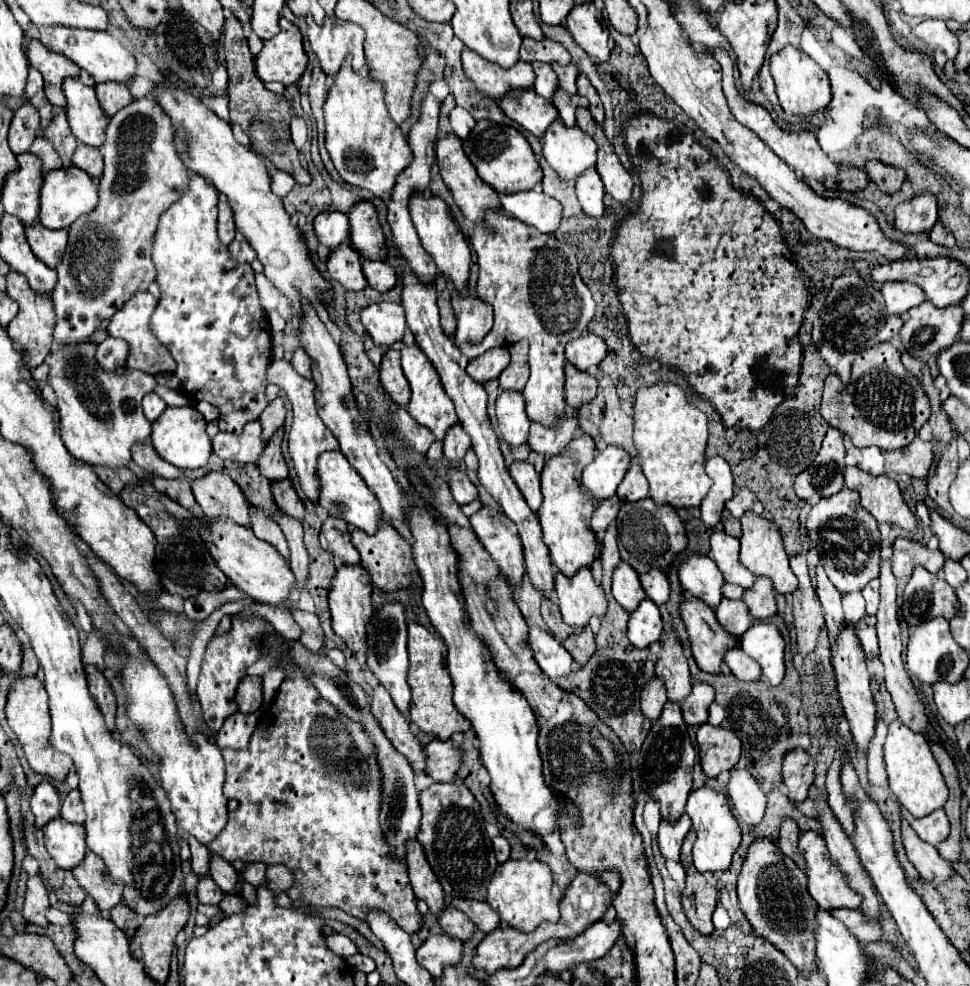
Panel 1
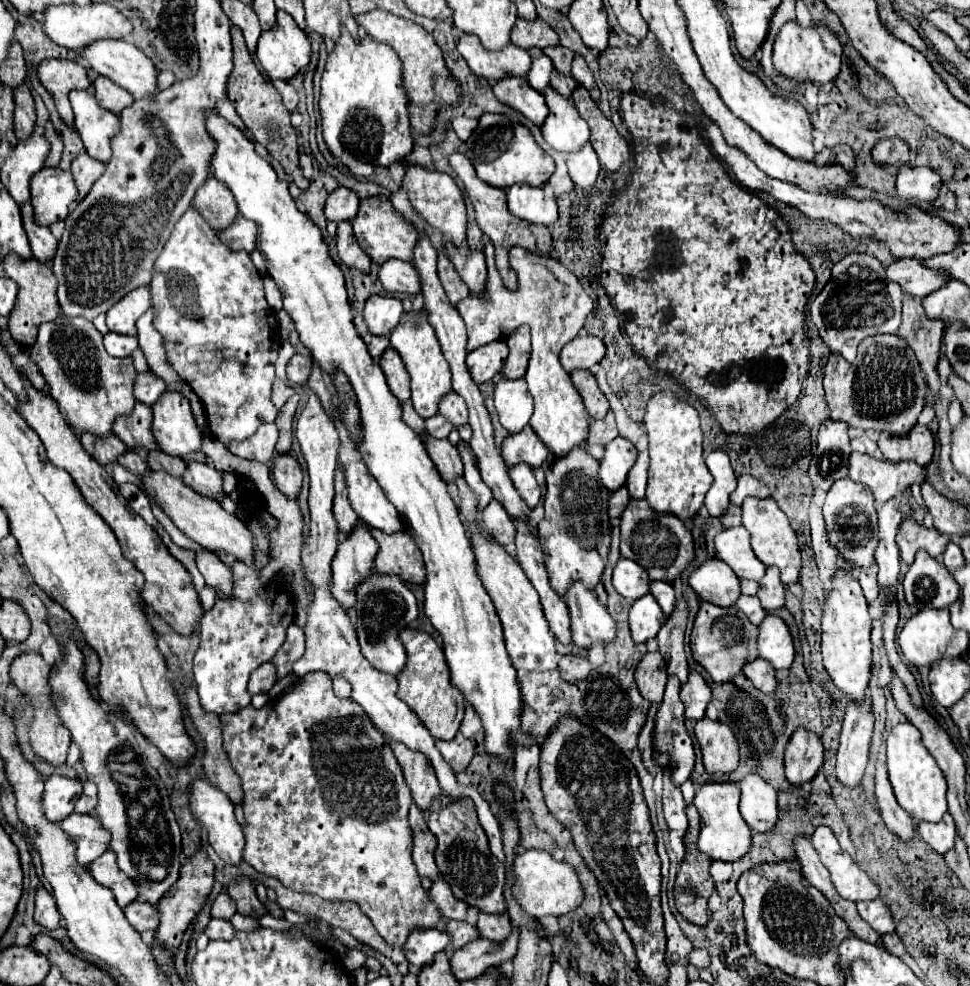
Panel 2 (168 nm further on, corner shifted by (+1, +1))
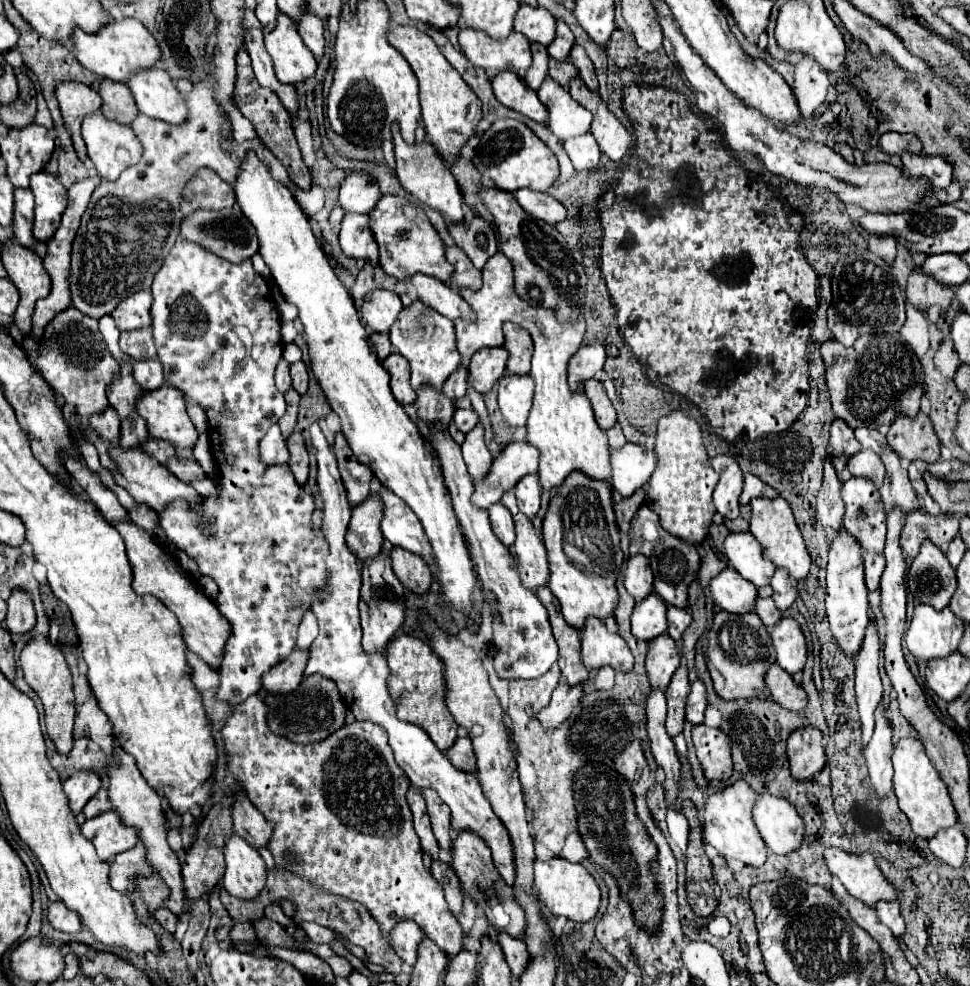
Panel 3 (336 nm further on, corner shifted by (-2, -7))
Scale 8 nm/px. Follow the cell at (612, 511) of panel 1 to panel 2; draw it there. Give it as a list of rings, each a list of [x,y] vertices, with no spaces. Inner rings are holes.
[[[623,486],[617,492],[613,492],[609,498],[609,520],[617,520],[627,504],[629,504],[629,494],[627,488]]]

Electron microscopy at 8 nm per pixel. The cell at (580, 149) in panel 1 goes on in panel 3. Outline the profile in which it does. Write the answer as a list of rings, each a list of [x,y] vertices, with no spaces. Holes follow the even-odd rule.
[[[546,76],[542,88],[538,88],[538,98],[550,112],[548,118],[550,130],[560,140],[568,140],[590,130],[592,114],[586,108],[580,108],[580,104],[570,96],[568,88],[560,86],[550,76]]]

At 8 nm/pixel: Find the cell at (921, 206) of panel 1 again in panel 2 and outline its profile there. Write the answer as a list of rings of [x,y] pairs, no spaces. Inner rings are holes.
[[[899,168],[897,198],[903,202],[933,202],[937,198],[939,186],[941,178],[931,168]]]

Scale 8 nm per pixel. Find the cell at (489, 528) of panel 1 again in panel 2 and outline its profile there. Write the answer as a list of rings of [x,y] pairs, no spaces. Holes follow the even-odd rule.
[[[491,500],[479,518],[481,518],[481,524],[485,526],[487,534],[497,544],[507,546],[507,544],[515,542],[515,526],[511,522],[511,516],[505,512],[505,508],[497,500]]]

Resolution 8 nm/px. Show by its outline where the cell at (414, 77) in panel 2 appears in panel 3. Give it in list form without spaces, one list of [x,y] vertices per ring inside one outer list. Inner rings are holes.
[[[394,26],[388,34],[390,44],[404,54],[420,82],[420,104],[426,124],[426,136],[450,164],[456,162],[464,144],[474,136],[476,126],[482,118],[482,102],[472,92],[472,88],[462,80],[456,68],[442,56],[438,46],[430,36],[412,26]]]

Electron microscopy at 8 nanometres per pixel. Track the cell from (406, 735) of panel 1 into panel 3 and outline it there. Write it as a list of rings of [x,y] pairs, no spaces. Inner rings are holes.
[[[430,788],[426,790],[420,790],[424,800],[426,800],[426,806],[428,806],[428,814],[430,814],[430,820],[432,820],[432,830],[434,830],[434,836],[440,844],[442,850],[450,852],[450,844],[452,844],[452,836],[450,836],[450,810],[446,808],[446,804],[442,804],[442,800],[438,800],[438,794]]]

